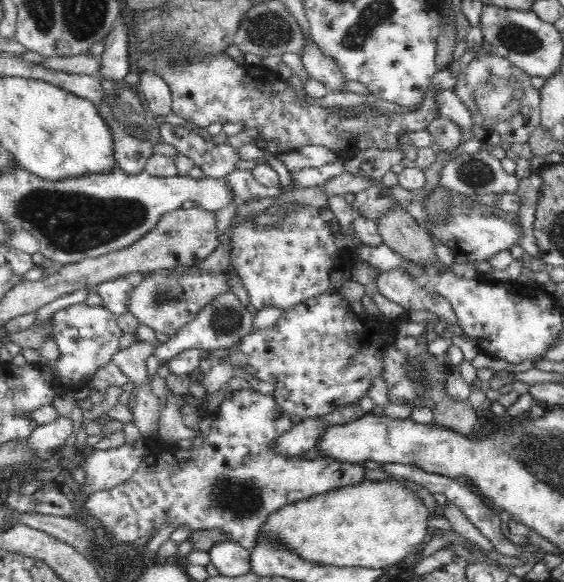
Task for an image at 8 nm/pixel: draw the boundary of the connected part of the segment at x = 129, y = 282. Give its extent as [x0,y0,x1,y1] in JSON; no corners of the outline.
[96,272,152,317]

